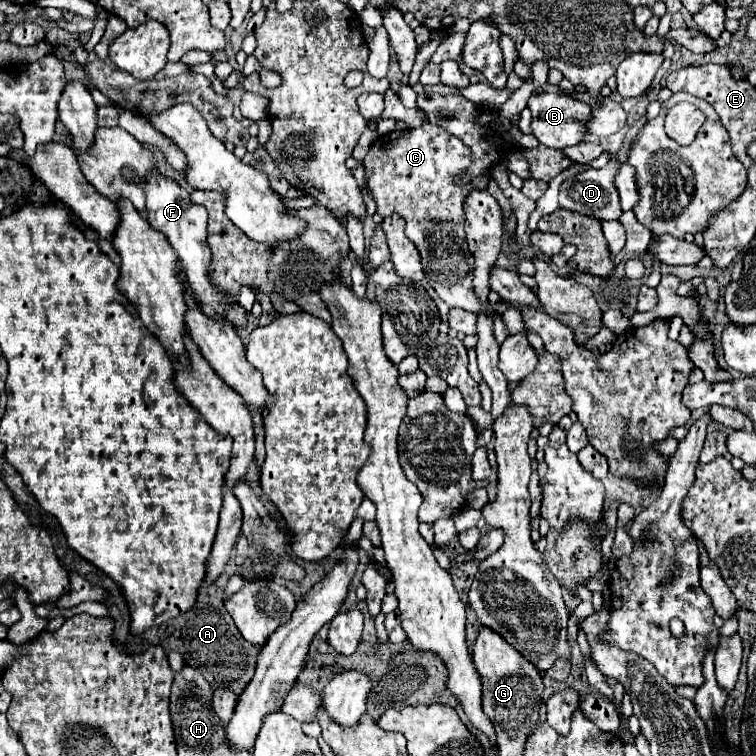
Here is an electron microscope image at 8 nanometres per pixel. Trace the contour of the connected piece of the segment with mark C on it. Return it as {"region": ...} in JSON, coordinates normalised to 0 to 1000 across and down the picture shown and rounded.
{"region":[[[562,163],[549,171],[517,173],[517,176],[501,181],[499,189],[493,189],[488,194],[488,202],[480,210],[480,221],[483,221],[483,239],[485,239],[488,255],[493,258],[493,266],[499,269],[499,282],[504,287],[525,282],[538,292],[536,308],[554,329],[557,345],[560,345],[560,358],[562,358],[570,380],[578,385],[578,390],[594,406],[610,406],[610,409],[634,414],[644,403],[628,390],[628,380],[626,380],[626,353],[628,353],[626,345],[628,343],[615,319],[612,266],[623,250],[642,250],[647,231],[628,234],[620,242],[607,239],[607,231],[618,229],[623,213],[626,213],[623,197],[607,181],[589,176],[589,171],[583,165]]]}

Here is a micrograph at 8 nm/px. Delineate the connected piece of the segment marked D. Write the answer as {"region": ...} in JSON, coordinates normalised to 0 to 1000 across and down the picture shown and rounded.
{"region":[[[819,216],[798,224],[776,224],[750,239],[739,253],[739,271],[766,284],[779,284],[792,292],[811,292],[821,287],[819,255],[813,247],[813,231]]]}

